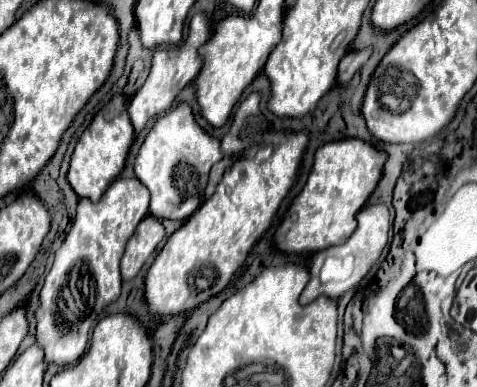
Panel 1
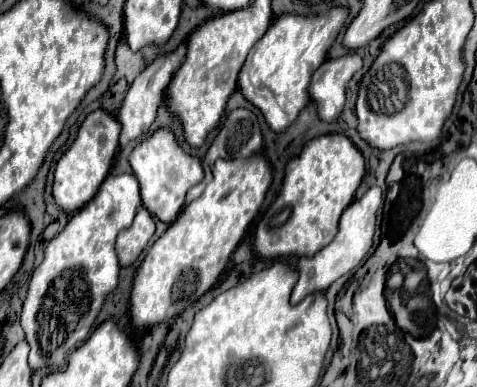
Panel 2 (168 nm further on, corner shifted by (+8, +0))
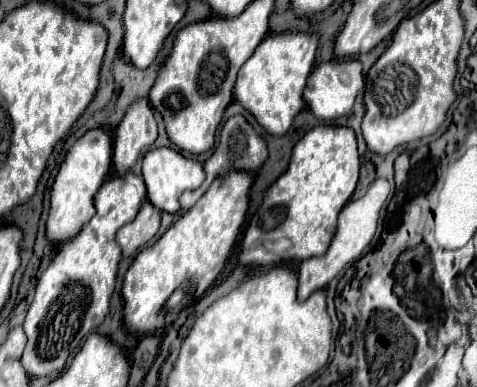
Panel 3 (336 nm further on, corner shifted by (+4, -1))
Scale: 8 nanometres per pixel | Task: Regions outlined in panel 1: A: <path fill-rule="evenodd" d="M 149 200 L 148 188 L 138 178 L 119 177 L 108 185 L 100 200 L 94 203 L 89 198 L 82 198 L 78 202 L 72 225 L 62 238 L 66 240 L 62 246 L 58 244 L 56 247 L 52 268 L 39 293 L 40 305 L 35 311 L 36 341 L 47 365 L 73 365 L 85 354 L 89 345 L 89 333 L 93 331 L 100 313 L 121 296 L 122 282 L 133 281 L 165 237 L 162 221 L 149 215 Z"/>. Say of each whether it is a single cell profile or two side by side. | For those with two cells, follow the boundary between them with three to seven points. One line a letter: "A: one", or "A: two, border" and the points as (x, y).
A: two, border (148, 215), (135, 227), (121, 256), (119, 272), (122, 281)

